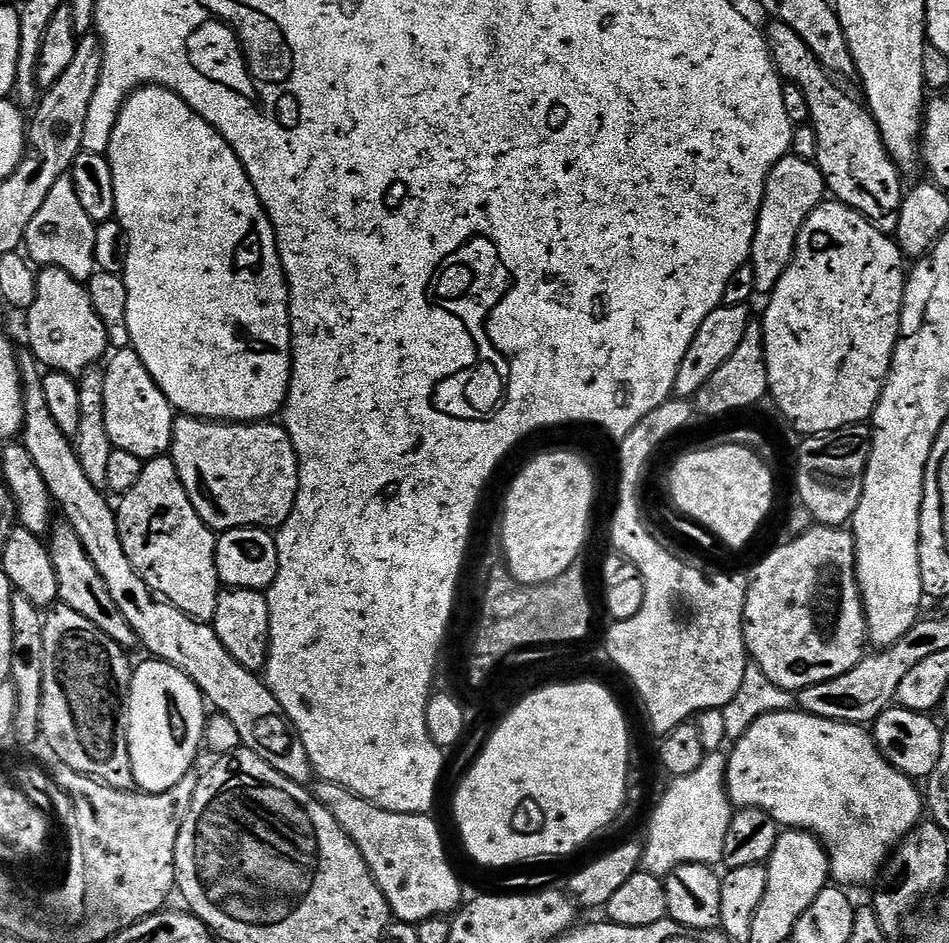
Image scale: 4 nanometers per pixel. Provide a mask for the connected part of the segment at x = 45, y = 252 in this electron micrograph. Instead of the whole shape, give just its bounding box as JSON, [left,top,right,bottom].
[22,175,98,282]

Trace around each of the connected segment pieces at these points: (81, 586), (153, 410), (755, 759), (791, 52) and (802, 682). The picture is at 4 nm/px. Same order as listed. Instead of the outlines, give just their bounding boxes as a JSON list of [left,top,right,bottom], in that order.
[[50,526,138,650],[104,346,174,462],[727,710,925,885],[766,22,905,233],[744,526,868,694]]

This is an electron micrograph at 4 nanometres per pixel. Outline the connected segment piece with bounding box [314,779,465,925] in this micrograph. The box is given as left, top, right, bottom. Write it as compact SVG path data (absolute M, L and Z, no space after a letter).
M317 779L315 784L317 802L330 810L330 818L334 818L334 822L338 822L344 833L352 839L354 846L358 846L396 920L418 925L426 918L451 917L461 907L465 899L464 892L448 861L440 828L431 820L431 815L398 814L382 810L340 784L322 779Z

